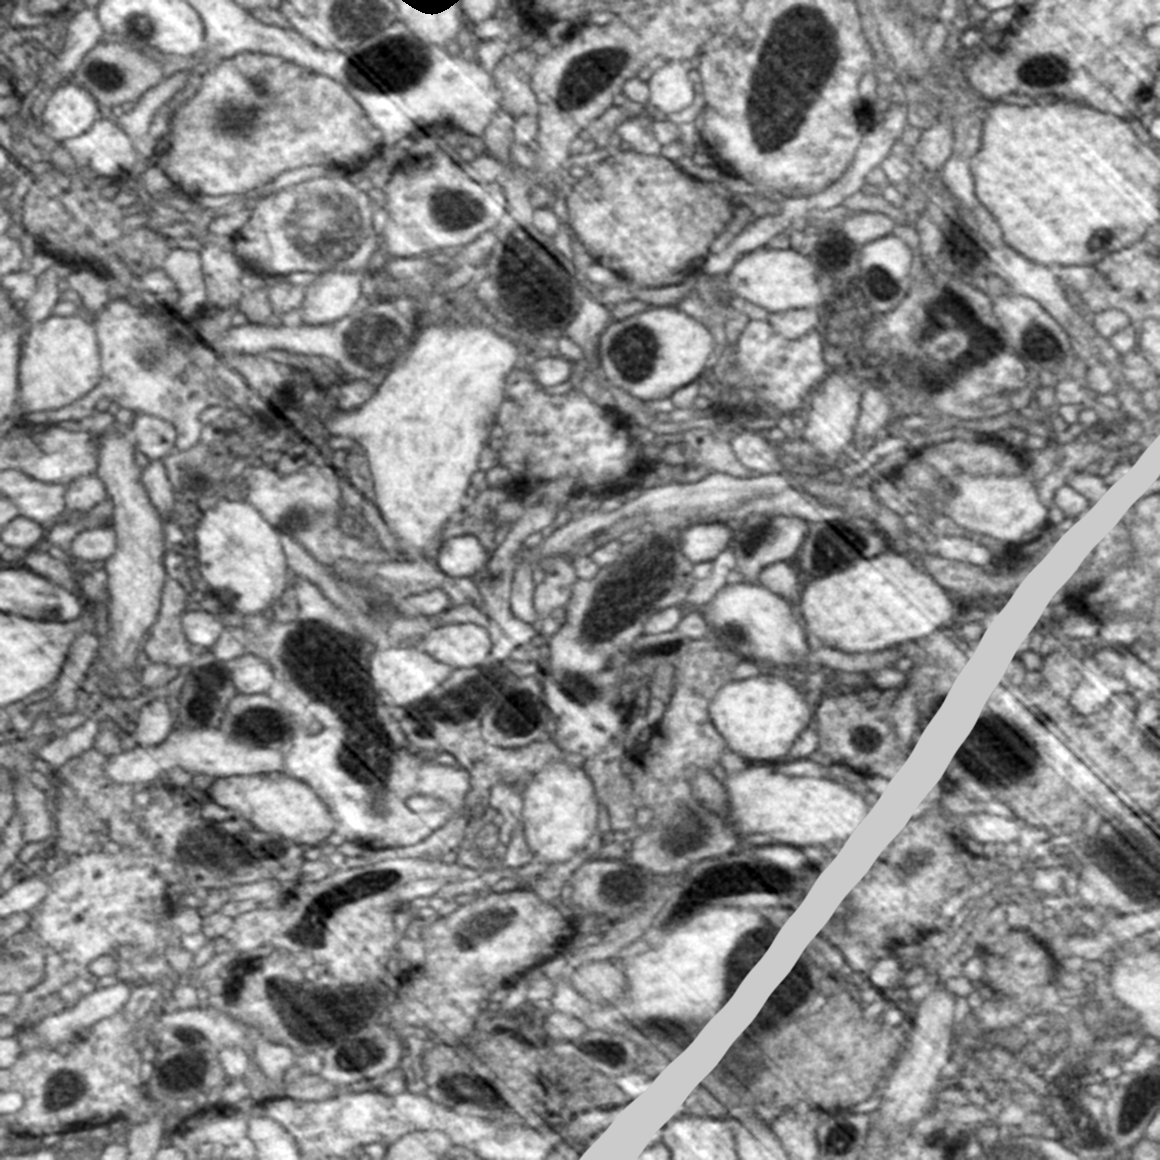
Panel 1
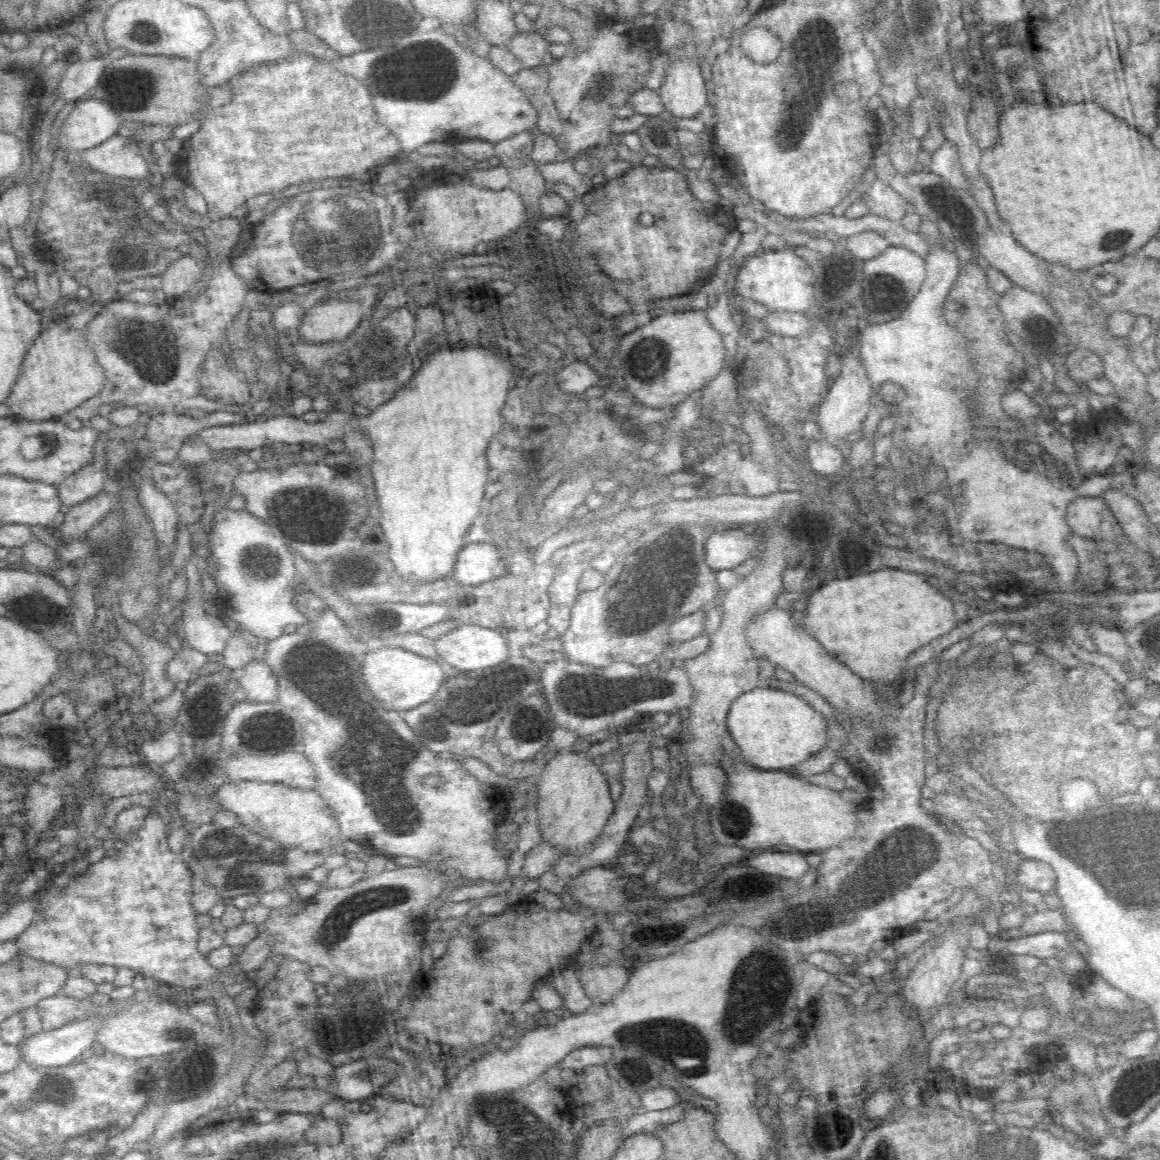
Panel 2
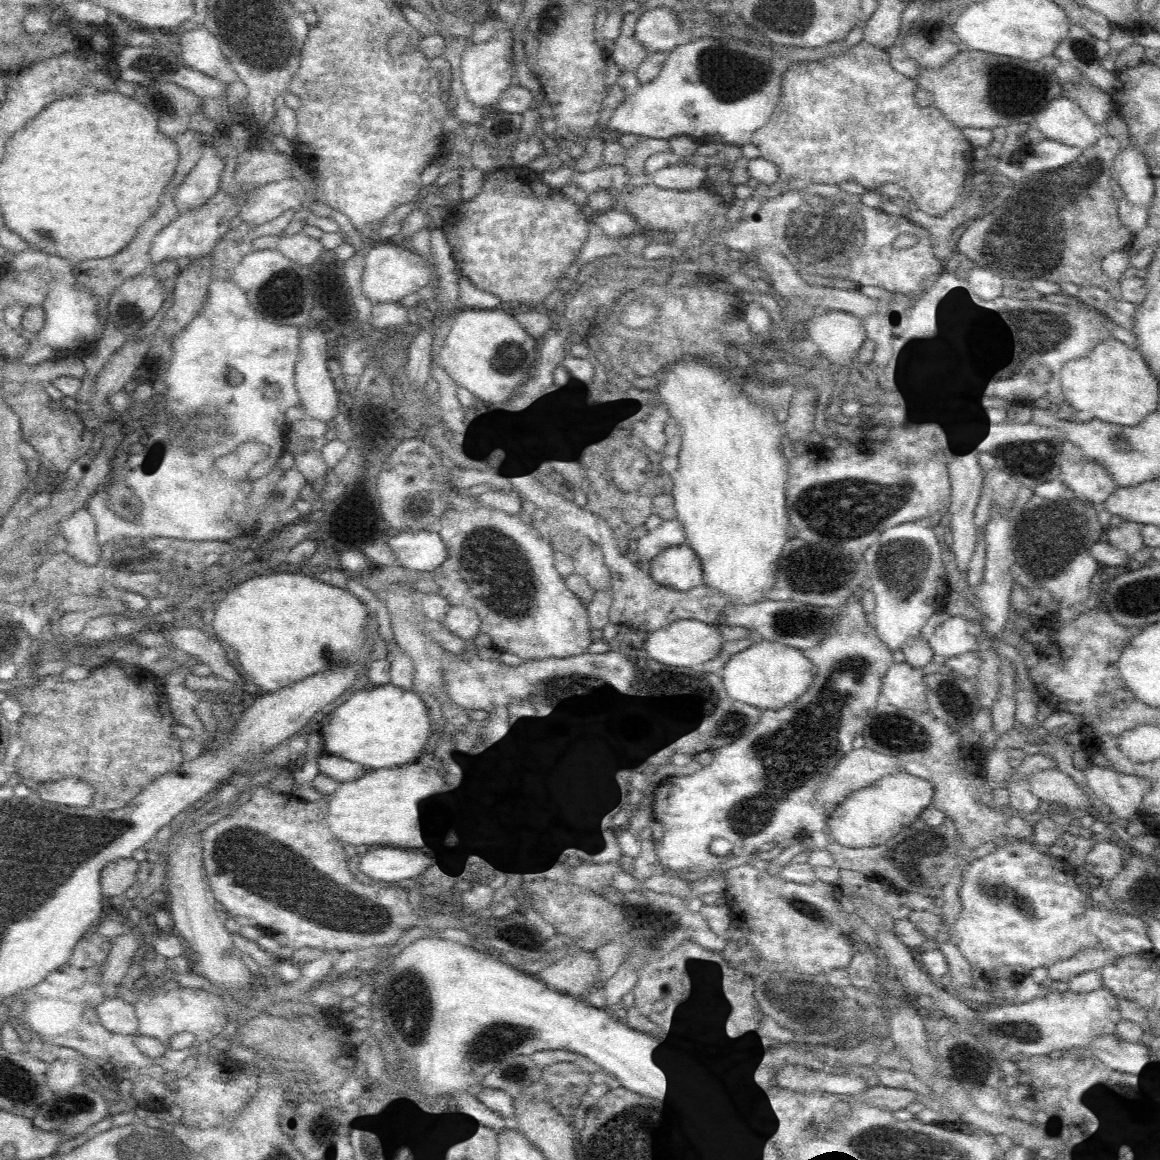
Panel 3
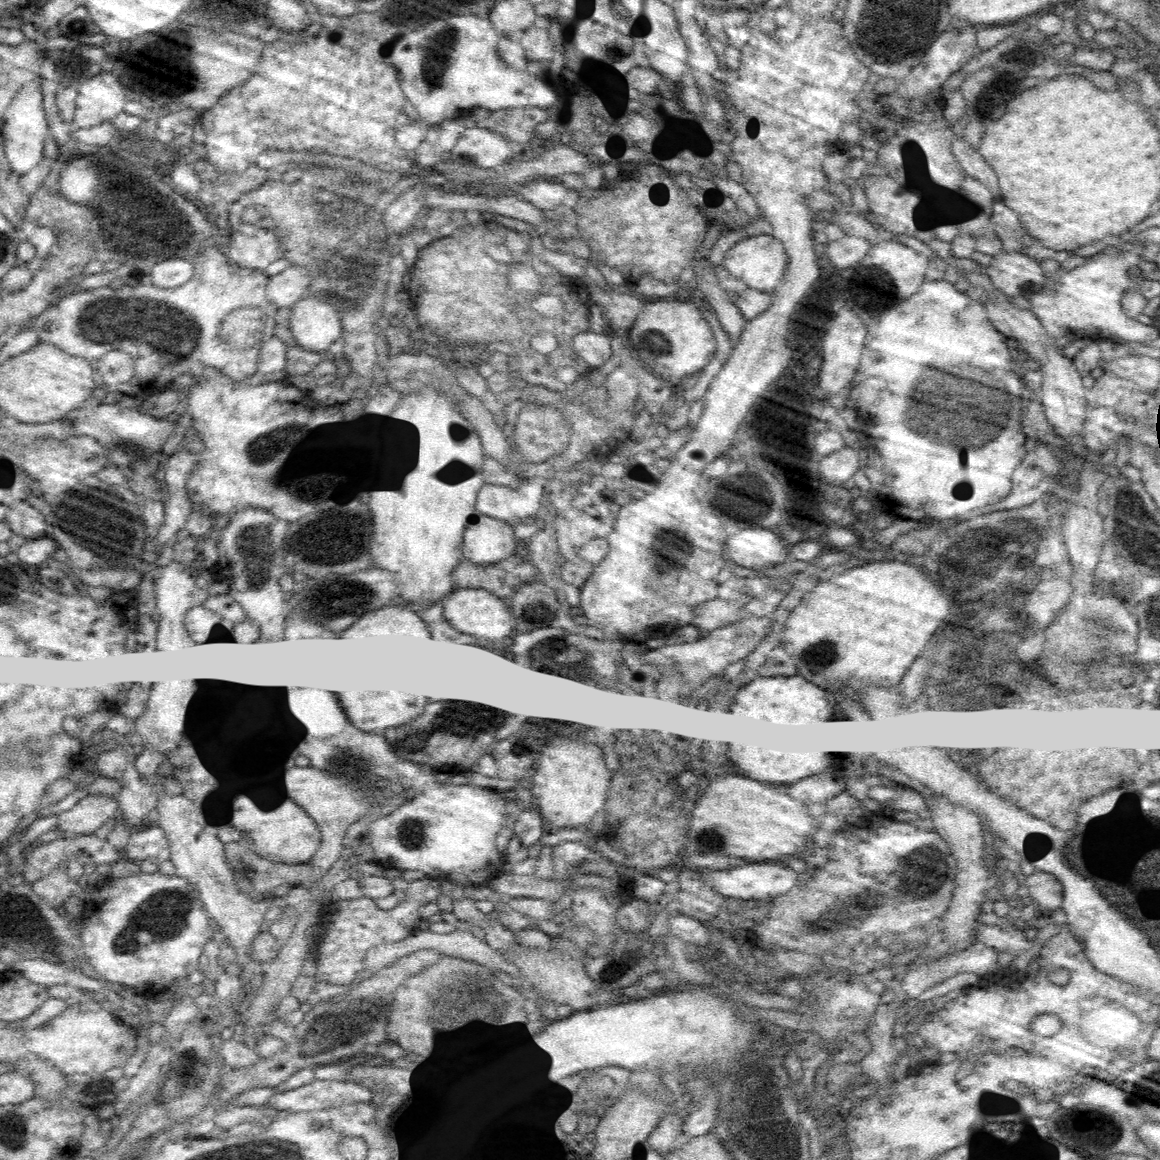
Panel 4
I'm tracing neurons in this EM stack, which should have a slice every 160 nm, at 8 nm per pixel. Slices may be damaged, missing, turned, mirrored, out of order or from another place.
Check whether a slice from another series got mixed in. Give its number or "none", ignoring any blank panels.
none

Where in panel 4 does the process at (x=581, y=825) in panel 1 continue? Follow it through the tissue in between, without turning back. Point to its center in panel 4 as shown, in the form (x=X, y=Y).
(x=571, y=783)

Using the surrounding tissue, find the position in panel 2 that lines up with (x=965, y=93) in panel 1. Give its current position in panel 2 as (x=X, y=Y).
(x=977, y=102)

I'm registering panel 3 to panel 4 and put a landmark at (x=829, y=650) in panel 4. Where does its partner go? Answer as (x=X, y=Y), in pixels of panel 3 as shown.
(x=331, y=661)

